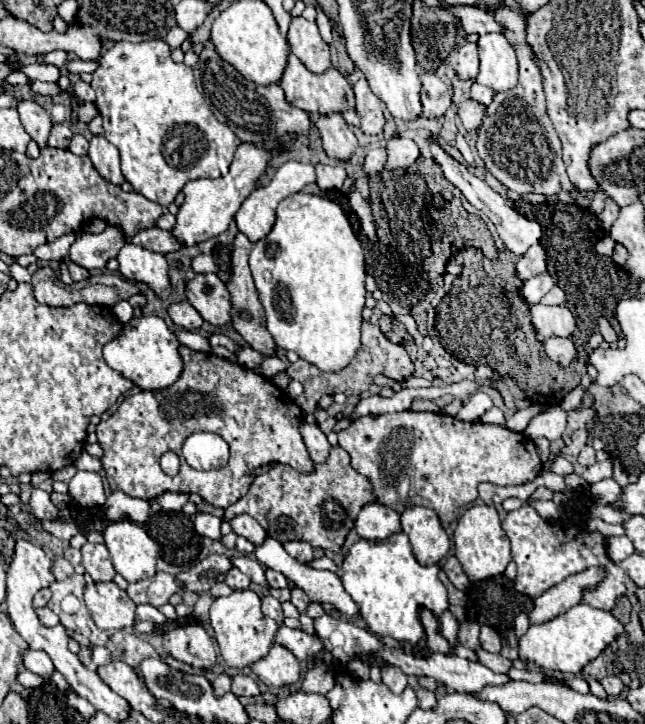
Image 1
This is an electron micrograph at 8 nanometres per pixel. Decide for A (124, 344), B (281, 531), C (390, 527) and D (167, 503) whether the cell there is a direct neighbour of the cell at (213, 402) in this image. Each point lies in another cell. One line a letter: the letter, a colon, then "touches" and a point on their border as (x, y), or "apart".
A: touches (177, 378)
B: touches (295, 469)
C: apart
D: touches (172, 491)

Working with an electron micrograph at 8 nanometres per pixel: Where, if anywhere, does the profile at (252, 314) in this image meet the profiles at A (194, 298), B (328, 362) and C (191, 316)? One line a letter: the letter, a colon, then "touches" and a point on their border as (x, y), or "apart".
A: touches (229, 303)
B: touches (259, 300)
C: apart

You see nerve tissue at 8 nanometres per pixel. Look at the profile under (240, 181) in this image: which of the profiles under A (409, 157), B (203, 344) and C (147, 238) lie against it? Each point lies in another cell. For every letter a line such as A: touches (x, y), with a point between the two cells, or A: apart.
A: apart
B: apart
C: touches (176, 239)

